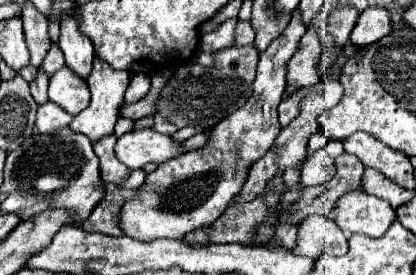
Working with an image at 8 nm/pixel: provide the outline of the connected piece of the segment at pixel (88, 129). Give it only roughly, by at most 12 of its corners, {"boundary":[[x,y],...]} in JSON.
{"boundary":[[94,59],[92,101],[68,125],[92,143],[114,133],[128,71]]}

